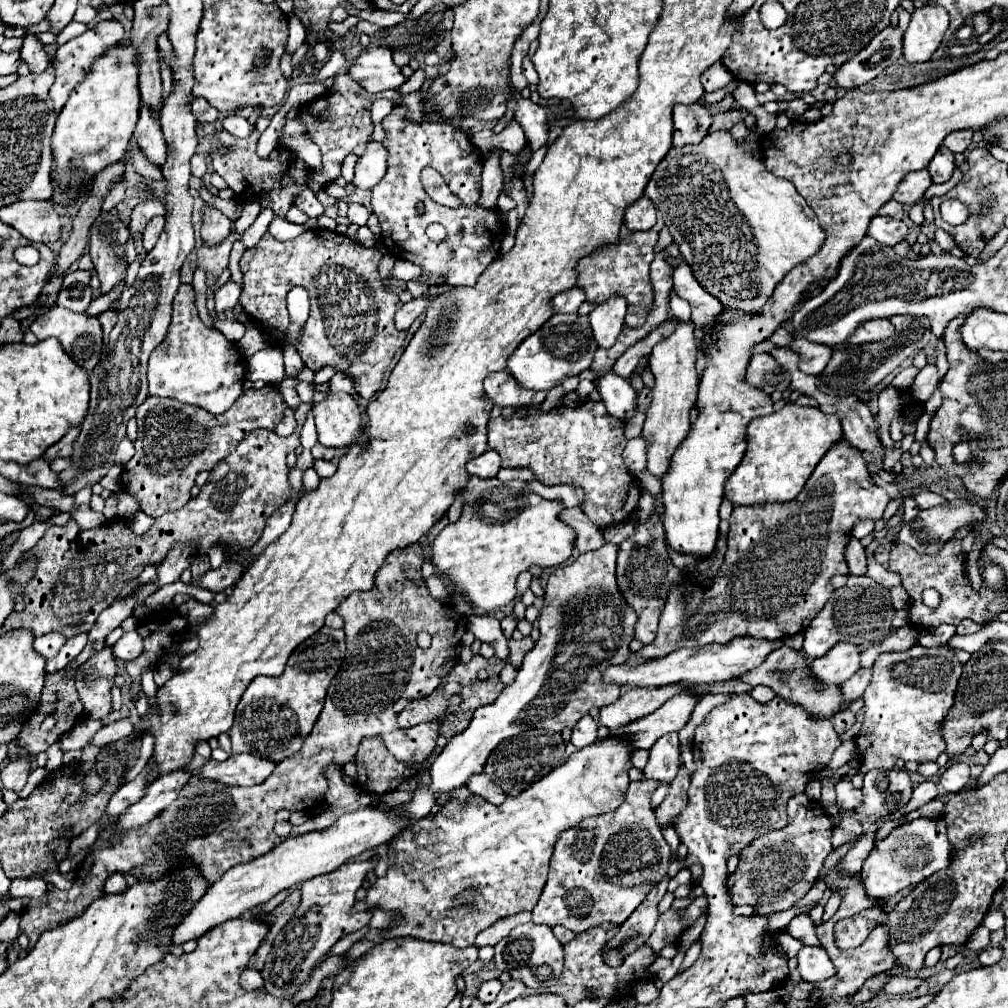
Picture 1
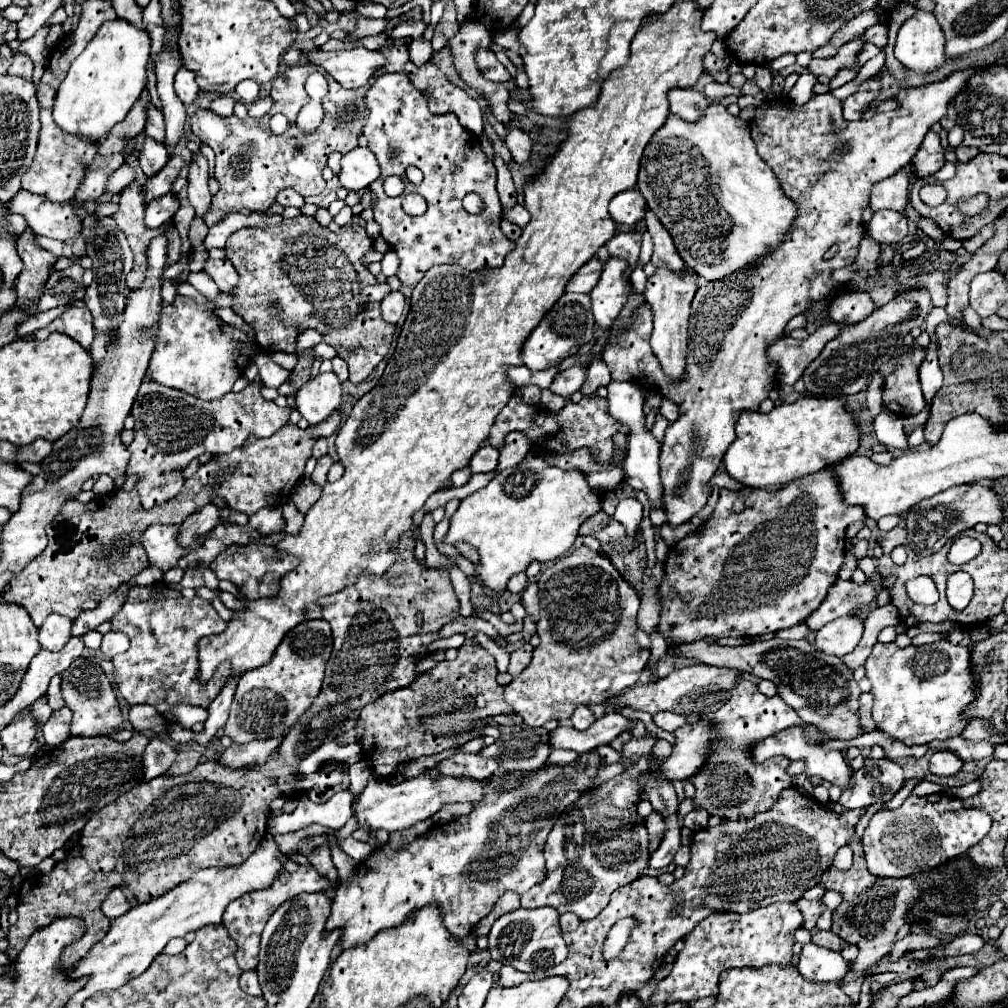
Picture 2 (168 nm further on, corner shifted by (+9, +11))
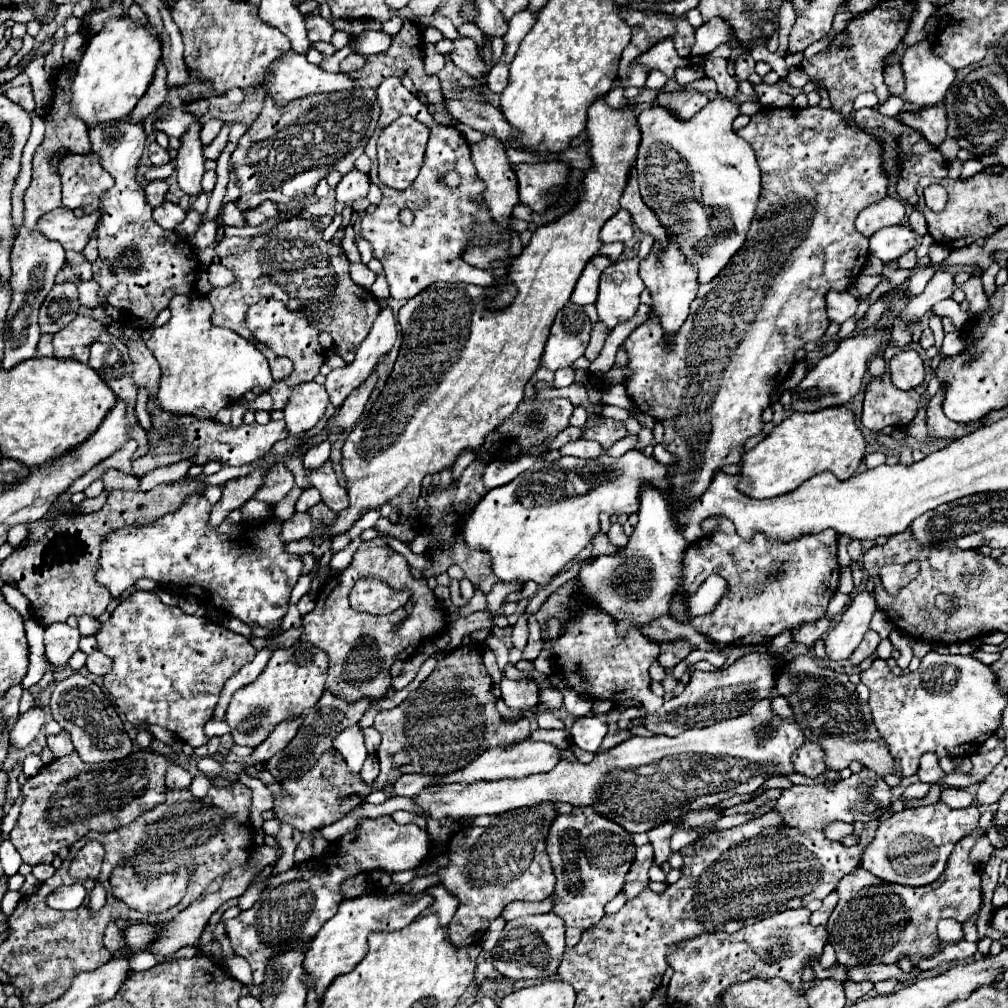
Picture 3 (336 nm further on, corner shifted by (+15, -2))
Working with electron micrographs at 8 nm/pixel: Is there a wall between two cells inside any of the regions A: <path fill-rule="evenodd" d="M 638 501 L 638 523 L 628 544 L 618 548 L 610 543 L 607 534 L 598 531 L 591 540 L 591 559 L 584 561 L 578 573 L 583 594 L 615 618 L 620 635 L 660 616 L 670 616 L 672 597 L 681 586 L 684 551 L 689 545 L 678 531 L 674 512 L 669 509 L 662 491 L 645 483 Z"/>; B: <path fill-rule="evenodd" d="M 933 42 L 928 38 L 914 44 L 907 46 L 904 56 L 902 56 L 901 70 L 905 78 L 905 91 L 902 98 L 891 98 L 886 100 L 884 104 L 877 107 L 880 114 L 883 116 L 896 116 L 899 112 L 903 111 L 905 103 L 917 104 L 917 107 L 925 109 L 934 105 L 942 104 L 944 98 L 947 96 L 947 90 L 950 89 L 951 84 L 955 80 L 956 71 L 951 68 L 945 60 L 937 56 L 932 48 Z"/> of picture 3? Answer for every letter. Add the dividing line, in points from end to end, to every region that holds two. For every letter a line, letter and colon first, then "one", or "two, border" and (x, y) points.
A: two, border (621, 548), (613, 555), (602, 554), (591, 557)
B: one

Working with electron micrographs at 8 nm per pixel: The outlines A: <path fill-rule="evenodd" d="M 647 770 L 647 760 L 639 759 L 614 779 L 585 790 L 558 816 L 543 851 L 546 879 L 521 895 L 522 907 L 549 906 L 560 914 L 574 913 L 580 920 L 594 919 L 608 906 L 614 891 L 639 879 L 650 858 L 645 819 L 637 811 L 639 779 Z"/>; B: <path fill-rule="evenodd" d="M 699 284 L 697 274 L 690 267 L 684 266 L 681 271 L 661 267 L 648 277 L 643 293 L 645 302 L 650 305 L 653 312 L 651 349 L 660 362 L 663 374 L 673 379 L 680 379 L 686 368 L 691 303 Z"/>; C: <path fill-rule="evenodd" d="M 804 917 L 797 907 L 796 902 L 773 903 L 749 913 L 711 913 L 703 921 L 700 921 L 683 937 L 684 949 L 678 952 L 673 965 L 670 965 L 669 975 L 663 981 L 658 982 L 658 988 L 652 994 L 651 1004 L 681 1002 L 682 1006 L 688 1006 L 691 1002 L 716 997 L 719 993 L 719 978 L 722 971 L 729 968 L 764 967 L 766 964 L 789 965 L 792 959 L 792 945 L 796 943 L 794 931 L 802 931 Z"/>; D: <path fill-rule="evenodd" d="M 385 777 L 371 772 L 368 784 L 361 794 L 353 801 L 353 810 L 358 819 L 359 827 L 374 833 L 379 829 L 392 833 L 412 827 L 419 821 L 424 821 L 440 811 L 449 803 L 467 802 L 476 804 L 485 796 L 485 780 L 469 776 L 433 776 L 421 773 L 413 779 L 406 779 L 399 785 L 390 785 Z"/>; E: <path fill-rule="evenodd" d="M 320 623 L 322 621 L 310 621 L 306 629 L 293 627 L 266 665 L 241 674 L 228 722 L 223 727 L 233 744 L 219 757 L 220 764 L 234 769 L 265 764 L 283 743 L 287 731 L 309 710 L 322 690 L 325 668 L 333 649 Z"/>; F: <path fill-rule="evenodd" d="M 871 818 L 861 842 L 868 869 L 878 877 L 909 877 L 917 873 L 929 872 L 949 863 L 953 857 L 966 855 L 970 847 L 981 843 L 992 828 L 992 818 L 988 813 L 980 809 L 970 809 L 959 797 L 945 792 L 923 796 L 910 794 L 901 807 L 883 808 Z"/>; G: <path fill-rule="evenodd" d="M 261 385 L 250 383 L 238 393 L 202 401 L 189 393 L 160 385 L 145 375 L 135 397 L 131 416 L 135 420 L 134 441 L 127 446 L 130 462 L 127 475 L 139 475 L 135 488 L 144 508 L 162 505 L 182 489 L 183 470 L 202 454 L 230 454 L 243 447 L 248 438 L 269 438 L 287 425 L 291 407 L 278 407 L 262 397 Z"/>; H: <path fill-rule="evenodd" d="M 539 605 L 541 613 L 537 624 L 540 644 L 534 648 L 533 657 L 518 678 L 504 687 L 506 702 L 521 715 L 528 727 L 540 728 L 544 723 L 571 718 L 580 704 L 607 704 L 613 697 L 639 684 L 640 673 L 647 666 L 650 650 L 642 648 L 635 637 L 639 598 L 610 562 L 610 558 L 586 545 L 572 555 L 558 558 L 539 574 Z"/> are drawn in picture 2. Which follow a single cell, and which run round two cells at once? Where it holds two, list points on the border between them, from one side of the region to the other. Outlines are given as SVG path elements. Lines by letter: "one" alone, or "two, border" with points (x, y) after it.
A: one
B: one
C: one
D: one
E: two, border (285, 735), (280, 733), (270, 735), (267, 738), (256, 738), (248, 742), (233, 743)
F: one
G: one
H: one

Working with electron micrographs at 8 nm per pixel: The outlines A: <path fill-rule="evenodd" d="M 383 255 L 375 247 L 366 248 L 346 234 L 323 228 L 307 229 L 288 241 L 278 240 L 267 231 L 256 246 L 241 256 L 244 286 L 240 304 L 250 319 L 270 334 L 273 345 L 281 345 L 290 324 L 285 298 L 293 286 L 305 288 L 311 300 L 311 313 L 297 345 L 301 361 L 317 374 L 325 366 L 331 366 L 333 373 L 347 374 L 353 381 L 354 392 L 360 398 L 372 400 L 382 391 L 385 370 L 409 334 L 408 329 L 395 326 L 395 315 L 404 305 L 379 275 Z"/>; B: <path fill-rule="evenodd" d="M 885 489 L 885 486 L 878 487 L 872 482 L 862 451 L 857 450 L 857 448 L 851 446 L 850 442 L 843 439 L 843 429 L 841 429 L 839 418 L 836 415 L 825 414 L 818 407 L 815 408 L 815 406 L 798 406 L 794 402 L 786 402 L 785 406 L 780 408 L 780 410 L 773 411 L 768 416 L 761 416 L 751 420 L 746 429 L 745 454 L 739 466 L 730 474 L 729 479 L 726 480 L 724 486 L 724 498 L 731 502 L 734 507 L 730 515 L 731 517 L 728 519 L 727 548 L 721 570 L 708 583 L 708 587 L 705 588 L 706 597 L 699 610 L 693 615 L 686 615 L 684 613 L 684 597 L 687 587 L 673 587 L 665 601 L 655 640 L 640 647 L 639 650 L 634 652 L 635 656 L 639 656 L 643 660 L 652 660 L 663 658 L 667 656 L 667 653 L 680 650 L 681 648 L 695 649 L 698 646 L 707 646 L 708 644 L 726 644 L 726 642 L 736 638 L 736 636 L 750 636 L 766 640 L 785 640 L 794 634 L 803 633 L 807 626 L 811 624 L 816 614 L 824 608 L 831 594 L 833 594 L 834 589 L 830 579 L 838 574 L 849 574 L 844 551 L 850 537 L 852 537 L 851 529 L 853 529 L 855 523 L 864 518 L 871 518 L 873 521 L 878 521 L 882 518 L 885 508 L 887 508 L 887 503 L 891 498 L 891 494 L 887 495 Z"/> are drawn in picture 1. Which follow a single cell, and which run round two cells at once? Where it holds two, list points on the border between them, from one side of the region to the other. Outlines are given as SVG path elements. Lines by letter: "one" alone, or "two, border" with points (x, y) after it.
A: one
B: two, border (842, 438), (836, 440), (824, 452), (814, 465), (799, 493), (789, 501), (734, 506)

